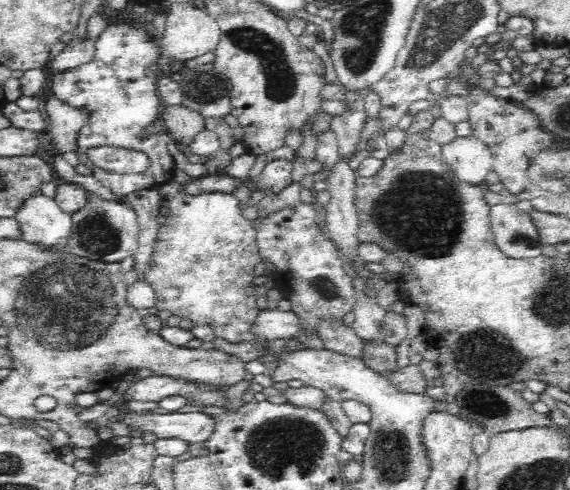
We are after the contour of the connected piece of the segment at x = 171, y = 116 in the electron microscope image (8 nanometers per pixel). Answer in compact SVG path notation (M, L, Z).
M182 104L160 106L161 118L165 121L166 132L178 145L190 145L195 137L205 130L204 116Z

